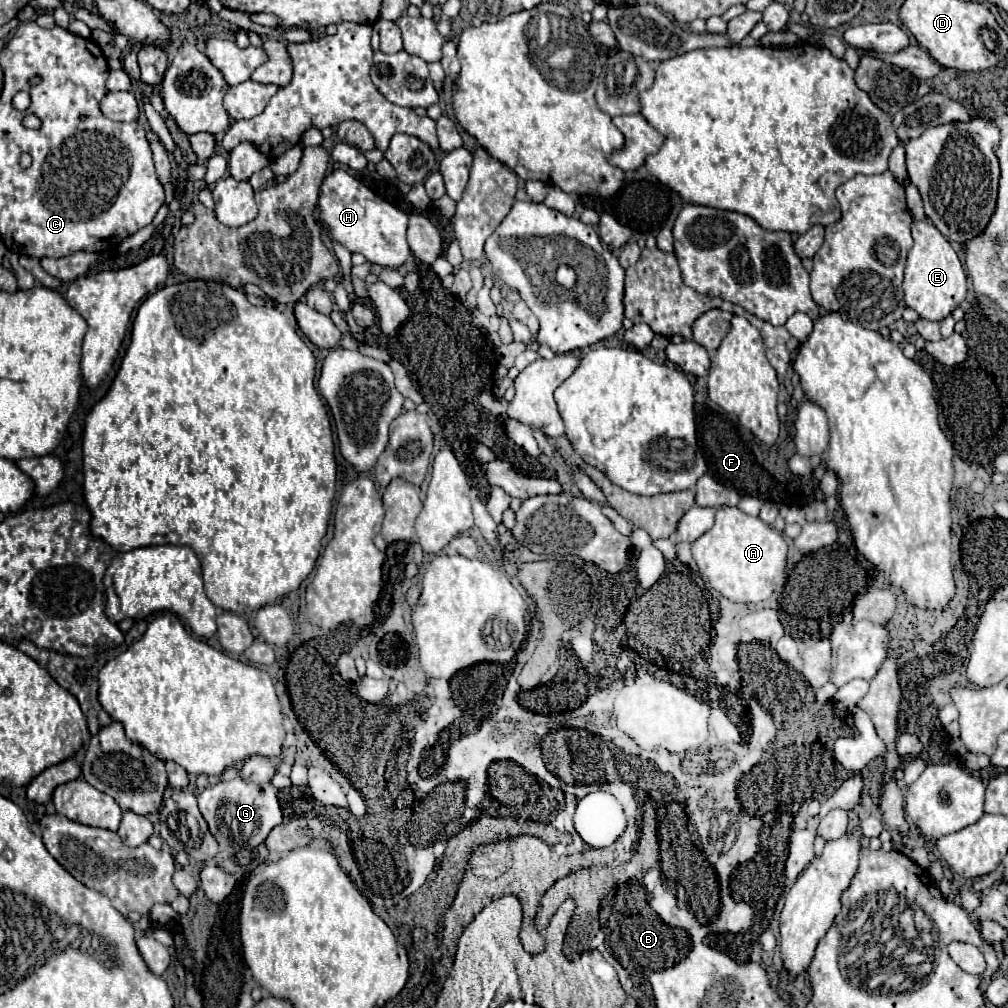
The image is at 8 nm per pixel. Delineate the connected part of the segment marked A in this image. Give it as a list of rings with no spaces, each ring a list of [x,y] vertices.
[[[720,507],[710,531],[692,543],[698,569],[710,585],[732,603],[762,603],[786,581],[788,543],[782,531],[742,513],[738,507]]]

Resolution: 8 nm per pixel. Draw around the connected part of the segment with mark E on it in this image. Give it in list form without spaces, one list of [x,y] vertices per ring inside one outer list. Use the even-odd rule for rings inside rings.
[[[912,221],[912,239],[914,247],[908,251],[906,257],[904,303],[922,319],[942,321],[966,297],[966,275],[962,263],[948,239],[930,221]]]

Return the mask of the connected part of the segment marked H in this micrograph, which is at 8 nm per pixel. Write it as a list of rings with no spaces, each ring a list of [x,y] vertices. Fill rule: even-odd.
[[[332,171],[324,179],[318,205],[322,225],[328,227],[330,237],[340,241],[350,253],[360,253],[370,263],[376,263],[384,269],[398,269],[412,255],[406,241],[408,215],[372,193],[362,181],[354,179],[346,171]]]

